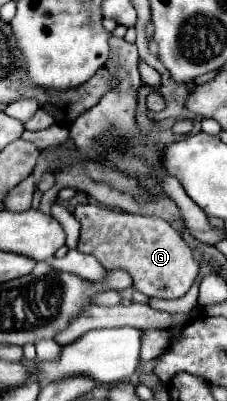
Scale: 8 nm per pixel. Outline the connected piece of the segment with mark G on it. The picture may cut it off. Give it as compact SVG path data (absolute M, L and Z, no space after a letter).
M78 205L74 217L80 221L78 251L94 255L106 271L128 271L134 289L160 299L180 299L188 293L200 273L200 265L192 257L192 249L180 233L160 217L138 217L98 205Z

